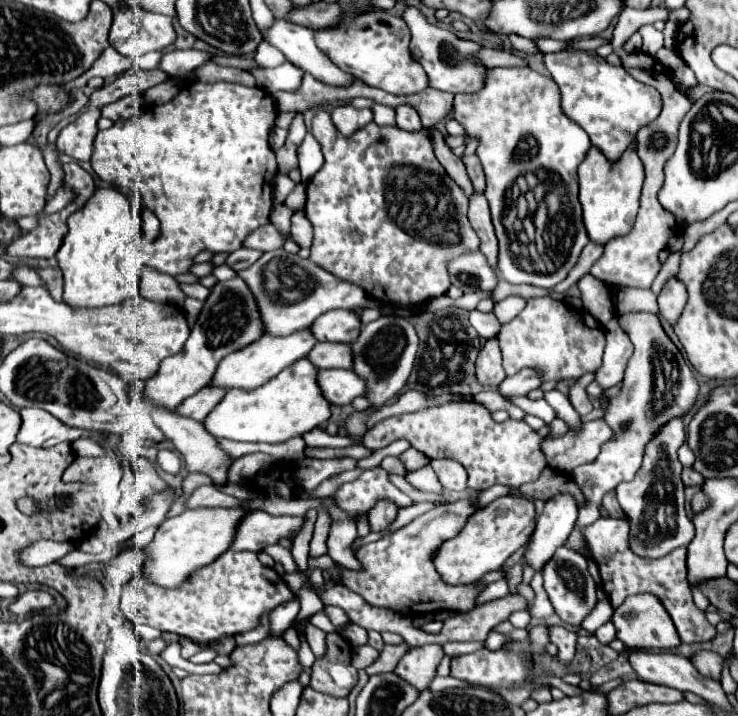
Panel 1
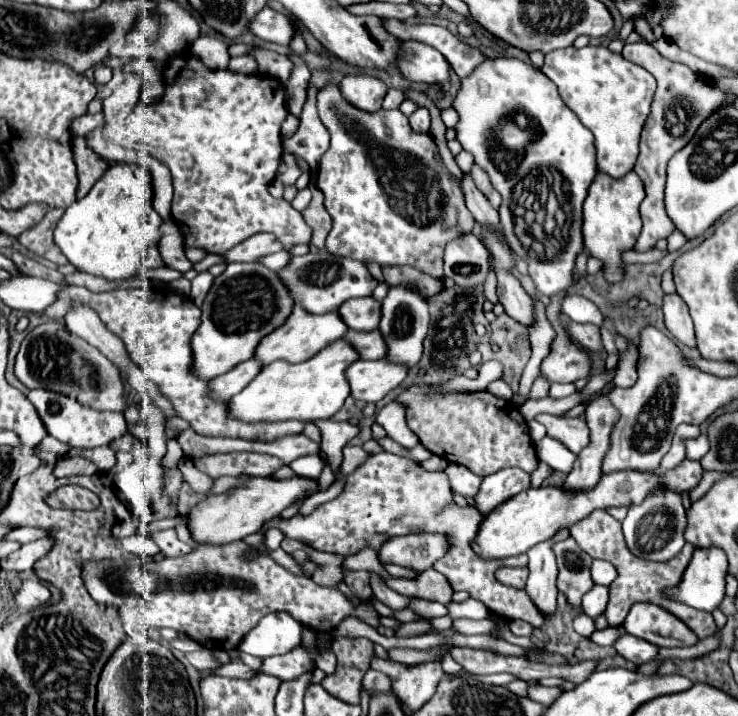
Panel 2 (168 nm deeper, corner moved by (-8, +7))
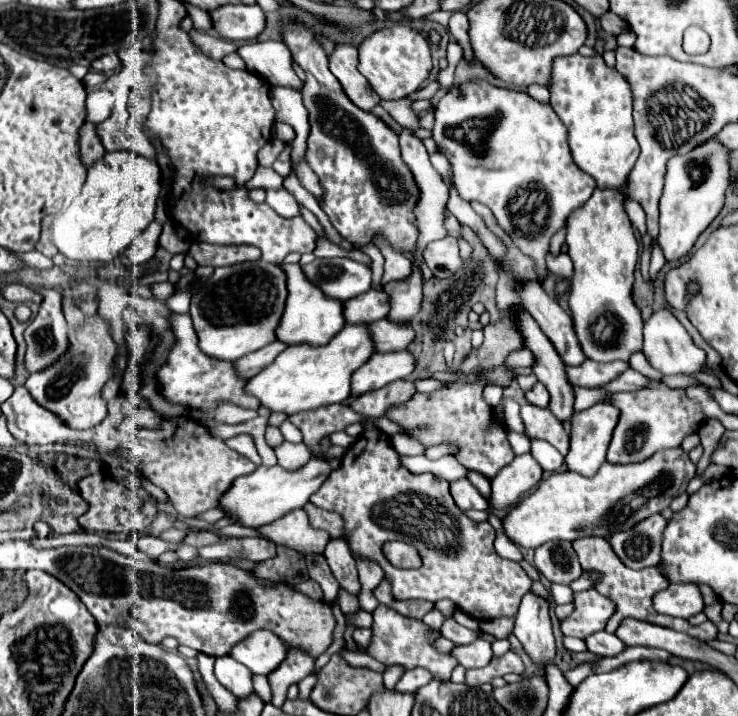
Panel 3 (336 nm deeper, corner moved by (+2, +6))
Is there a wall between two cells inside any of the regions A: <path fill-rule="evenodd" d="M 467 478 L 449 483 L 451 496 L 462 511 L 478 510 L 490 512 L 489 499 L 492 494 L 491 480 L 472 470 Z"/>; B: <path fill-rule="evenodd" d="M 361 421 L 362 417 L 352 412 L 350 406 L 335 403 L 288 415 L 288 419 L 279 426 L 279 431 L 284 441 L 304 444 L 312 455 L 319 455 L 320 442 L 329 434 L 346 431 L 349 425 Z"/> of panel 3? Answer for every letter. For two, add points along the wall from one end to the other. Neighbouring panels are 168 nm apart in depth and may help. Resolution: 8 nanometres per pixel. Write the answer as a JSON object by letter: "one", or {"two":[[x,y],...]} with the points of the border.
{"A":{"two":[[466,479],[477,489],[487,500]]},"B":{"two":[[288,418],[299,430],[303,443]]}}

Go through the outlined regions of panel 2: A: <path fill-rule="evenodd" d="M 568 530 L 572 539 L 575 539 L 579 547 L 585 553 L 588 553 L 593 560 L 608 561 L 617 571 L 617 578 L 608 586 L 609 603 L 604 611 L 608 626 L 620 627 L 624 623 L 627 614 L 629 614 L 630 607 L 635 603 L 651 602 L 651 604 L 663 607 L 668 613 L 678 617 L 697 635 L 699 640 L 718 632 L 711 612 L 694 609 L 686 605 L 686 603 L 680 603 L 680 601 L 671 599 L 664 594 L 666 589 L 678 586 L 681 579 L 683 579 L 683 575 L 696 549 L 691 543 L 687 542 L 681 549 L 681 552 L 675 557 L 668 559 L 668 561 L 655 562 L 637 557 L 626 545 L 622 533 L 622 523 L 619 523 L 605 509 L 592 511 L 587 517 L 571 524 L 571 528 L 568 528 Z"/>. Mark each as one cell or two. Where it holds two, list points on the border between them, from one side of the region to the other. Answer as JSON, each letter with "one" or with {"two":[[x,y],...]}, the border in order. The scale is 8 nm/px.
{"A":"one"}

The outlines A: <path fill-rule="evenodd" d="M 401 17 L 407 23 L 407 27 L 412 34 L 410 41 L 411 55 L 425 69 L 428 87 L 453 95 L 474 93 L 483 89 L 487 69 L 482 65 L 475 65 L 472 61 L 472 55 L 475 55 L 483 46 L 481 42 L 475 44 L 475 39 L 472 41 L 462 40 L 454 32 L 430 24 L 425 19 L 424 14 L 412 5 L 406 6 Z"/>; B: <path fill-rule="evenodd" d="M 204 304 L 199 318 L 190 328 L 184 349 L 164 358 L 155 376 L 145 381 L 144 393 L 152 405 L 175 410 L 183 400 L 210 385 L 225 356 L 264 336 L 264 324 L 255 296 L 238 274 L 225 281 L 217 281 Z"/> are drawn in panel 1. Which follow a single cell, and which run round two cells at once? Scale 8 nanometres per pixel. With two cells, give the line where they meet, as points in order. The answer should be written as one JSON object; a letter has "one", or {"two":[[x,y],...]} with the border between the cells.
{"A":"one","B":"one"}

